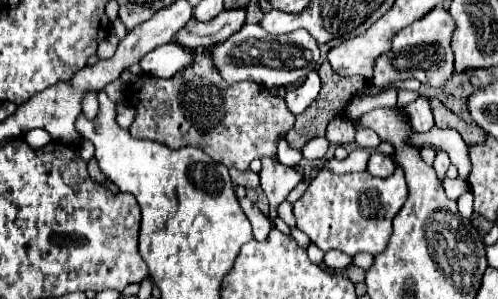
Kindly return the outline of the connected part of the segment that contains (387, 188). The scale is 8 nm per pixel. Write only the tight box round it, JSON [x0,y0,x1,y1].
[294,170,408,256]

